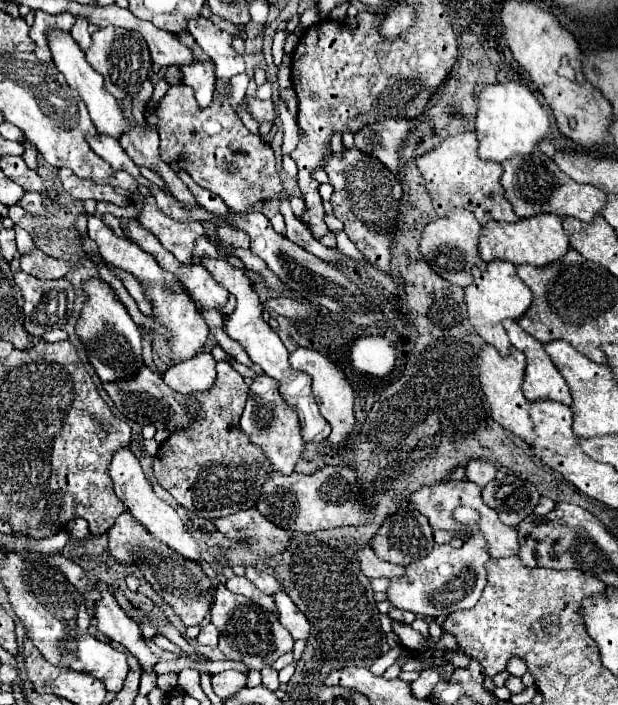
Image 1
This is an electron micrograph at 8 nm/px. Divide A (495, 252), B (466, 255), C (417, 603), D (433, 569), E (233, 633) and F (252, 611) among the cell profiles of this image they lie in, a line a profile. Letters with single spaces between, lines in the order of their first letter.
A
B
C D
E F

